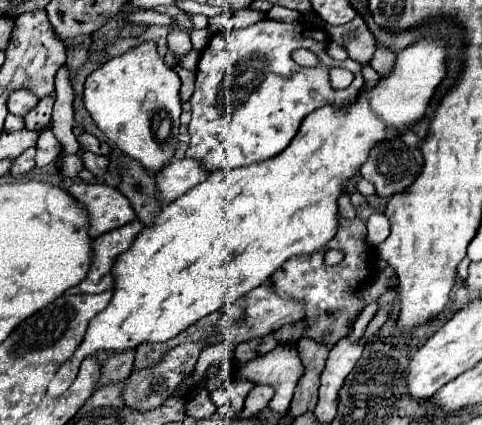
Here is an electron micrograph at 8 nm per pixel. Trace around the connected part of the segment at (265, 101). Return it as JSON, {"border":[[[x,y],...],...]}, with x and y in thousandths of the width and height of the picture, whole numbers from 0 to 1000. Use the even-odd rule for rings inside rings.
{"border":[[[558,42],[529,52],[525,61],[517,61],[508,71],[446,80],[438,89],[434,108],[417,122],[417,141],[409,155],[409,193],[405,193],[405,216],[396,226],[396,287],[392,287],[396,329],[392,329],[392,348],[388,348],[384,367],[409,376],[421,391],[421,400],[429,400],[429,405],[554,376],[554,372],[575,367],[579,358],[587,358],[600,344],[600,334],[616,315],[616,306],[637,268],[645,268],[649,259],[658,259],[674,245],[691,245],[695,254],[712,254],[712,249],[728,245],[749,216],[749,198],[753,198],[749,155],[724,136],[712,146],[683,136],[678,104],[683,104],[683,85],[670,71],[662,71],[637,52],[591,56],[591,52],[575,52],[575,47],[558,47]],[[616,113],[645,118],[662,136],[666,151],[654,160],[616,155],[604,141],[604,122]],[[691,155],[707,155],[707,160],[720,160],[732,169],[737,188],[728,193],[728,202],[720,212],[687,207],[683,160],[691,160]]]}

